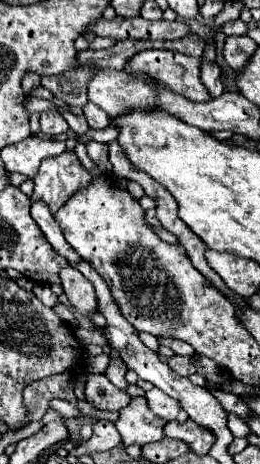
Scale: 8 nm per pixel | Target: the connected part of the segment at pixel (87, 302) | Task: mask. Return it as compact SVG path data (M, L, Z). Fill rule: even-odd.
M66 266L60 270L60 282L70 304L88 320L98 312L98 296L94 294L94 286L82 276L80 270Z

